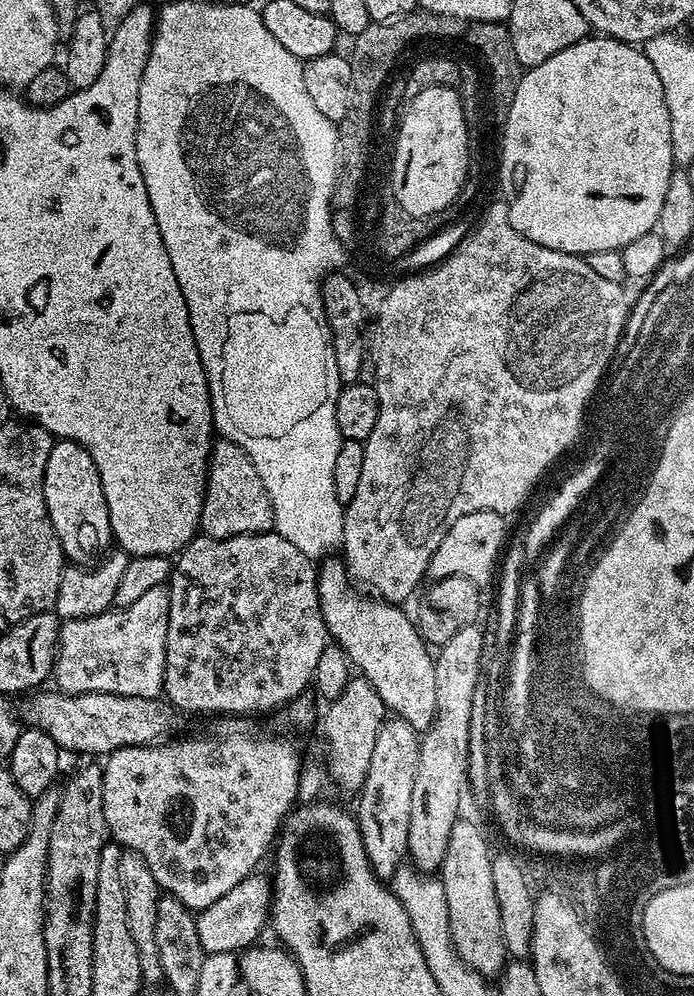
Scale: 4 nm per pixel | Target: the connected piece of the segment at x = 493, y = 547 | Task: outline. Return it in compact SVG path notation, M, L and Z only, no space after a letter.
M475 512L458 518L458 522L446 530L446 538L438 542L438 550L434 550L434 558L430 558L427 575L432 580L461 576L481 586L487 586L491 580L493 583L498 572L498 561L506 548L504 526L506 520L495 512Z

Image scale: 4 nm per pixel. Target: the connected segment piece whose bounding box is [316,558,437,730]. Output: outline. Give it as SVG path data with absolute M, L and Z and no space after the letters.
M328 558L319 565L316 573L316 585L318 586L322 618L328 627L329 637L342 646L342 650L348 655L351 667L361 677L367 679L371 686L374 686L374 690L382 698L389 713L407 721L412 728L427 729L436 718L435 659L429 645L425 644L424 639L421 638L413 617L409 613L407 616L403 612L405 610L403 607L389 604L387 600L379 598L356 600L355 594L352 593L353 581L349 577L343 559L340 558Z

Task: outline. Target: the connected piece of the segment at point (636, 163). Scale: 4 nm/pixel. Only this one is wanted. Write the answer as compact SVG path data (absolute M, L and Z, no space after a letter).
M603 34L589 35L587 40L579 40L574 46L566 46L566 50L554 54L554 58L546 58L546 62L527 69L518 82L518 90L514 90L514 98L506 107L509 110L503 136L506 167L500 188L508 192L509 222L514 230L518 230L518 234L530 238L530 242L538 246L587 258L591 252L619 252L621 248L634 242L634 238L642 238L642 234L656 228L658 214L662 214L662 202L666 202L666 186L670 186L674 165L670 146L670 114L666 110L666 98L662 94L662 78L654 74L654 66L650 66L650 58L646 58L643 50Z

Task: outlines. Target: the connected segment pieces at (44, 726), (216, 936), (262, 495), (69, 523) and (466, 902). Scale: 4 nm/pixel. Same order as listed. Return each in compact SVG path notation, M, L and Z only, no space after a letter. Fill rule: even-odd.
M36 690L21 704L18 716L27 727L40 728L65 753L93 752L103 757L118 748L159 744L173 735L174 709L164 698L134 698L109 692L87 692L72 696L68 692Z
M255 872L238 882L218 902L201 909L196 916L199 941L206 954L240 952L255 945L263 928L267 927L272 901L271 881L267 875Z
M217 439L208 455L208 484L204 488L200 532L221 540L271 532L273 528L272 503L266 494L266 486L262 486L262 478L258 478L258 470L254 470L254 462L250 462L250 454L234 442Z
M57 439L53 443L50 458L46 458L44 493L46 510L65 557L76 566L99 561L109 551L114 537L110 514L106 510L106 494L102 494L102 478L98 478L98 466L94 466L94 458L90 458L83 446L74 440Z
M457 820L454 830L450 830L450 846L446 846L446 858L438 870L439 879L444 881L446 890L446 910L450 910L450 938L454 942L454 950L470 966L485 978L499 977L509 959L508 947L502 938L502 918L498 910L498 894L494 894L494 874L490 871L493 853L488 852L488 840L484 832L472 820Z

